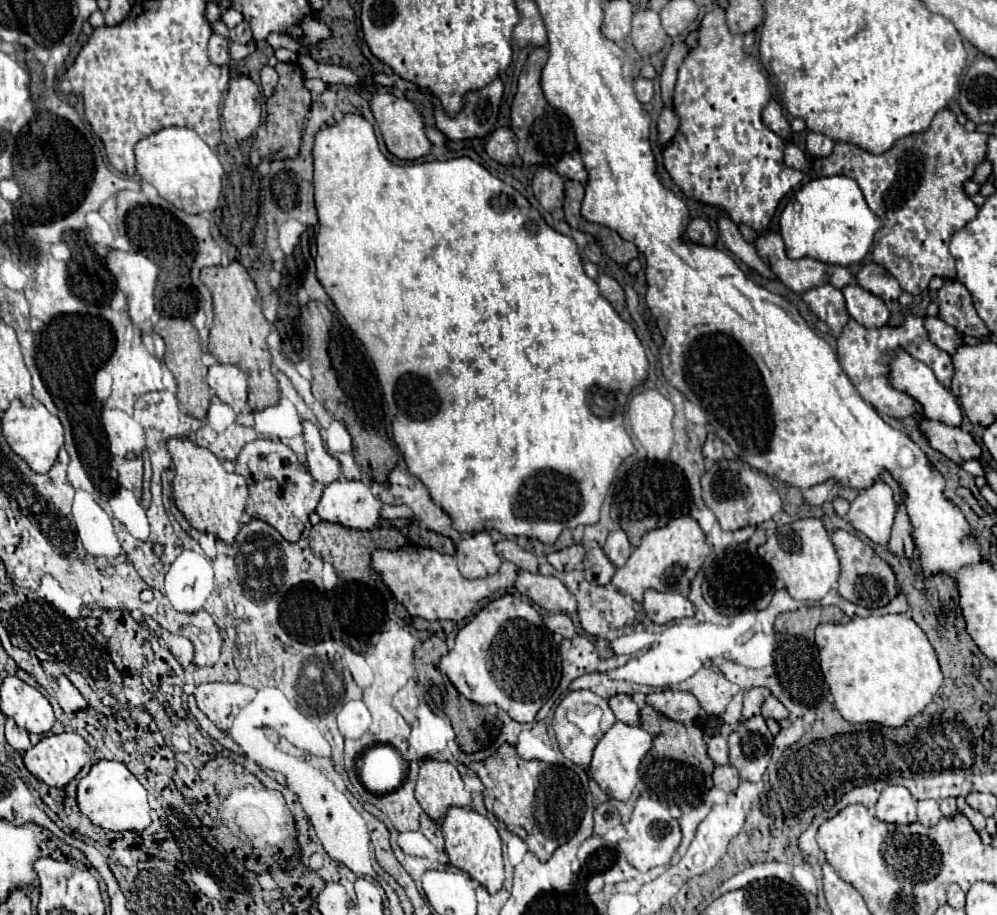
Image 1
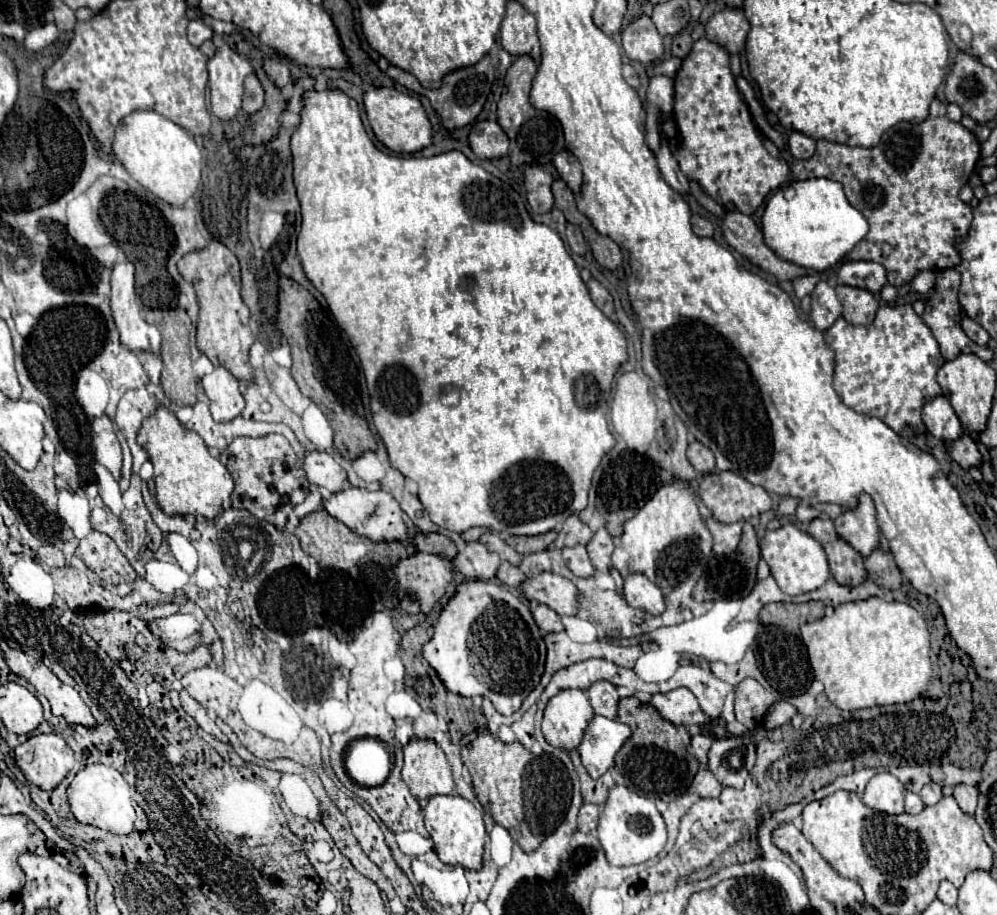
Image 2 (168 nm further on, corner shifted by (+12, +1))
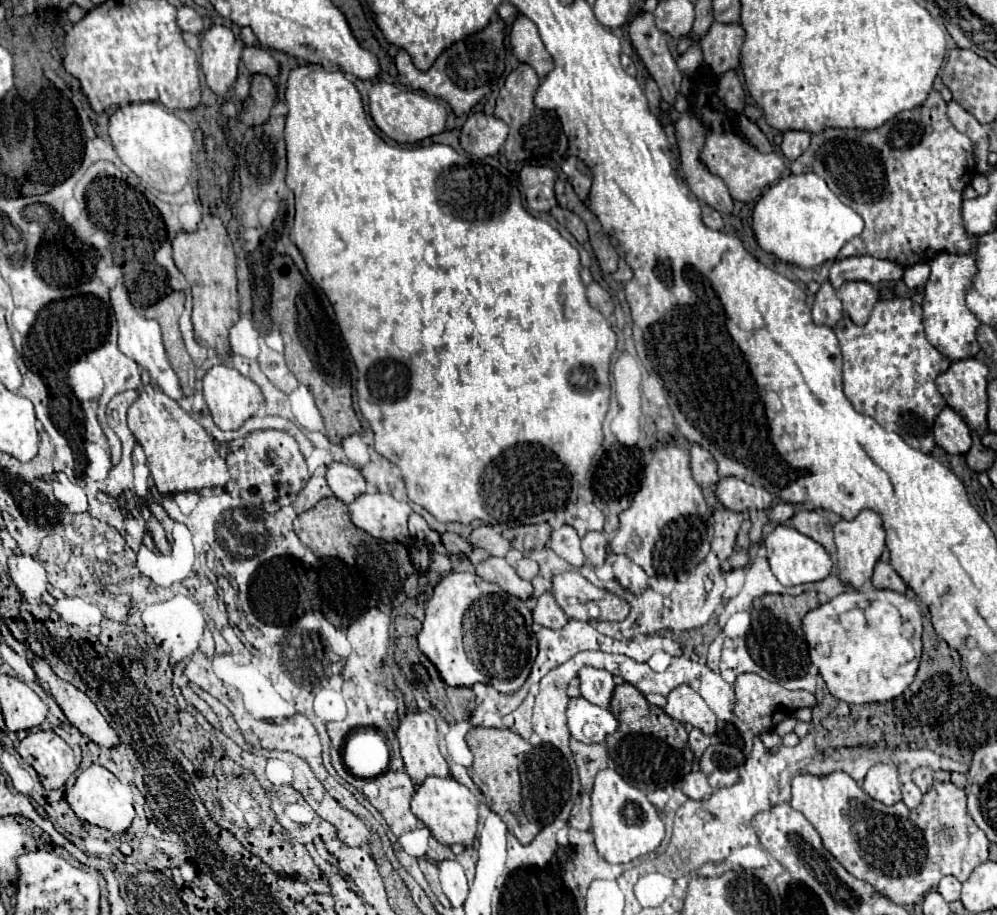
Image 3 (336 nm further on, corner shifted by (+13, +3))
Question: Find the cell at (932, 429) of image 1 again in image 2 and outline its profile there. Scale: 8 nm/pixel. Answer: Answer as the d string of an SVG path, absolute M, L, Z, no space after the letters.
M963 433L957 441L949 441L947 449L953 461L957 461L963 469L981 467L981 453L979 453L977 443L971 439L971 435Z

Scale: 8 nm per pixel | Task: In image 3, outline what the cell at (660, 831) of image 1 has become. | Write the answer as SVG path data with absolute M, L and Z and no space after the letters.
M614 769L598 771L594 779L592 799L592 833L596 839L598 855L608 863L630 863L636 857L652 853L664 839L664 823L658 817L656 807L646 795L628 785Z

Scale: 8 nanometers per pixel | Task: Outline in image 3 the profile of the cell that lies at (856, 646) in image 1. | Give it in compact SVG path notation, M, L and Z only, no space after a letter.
M858 589L844 591L830 599L828 603L812 609L802 619L802 629L808 641L810 659L818 665L820 675L828 691L846 703L872 703L872 701L892 701L904 693L904 689L914 681L922 655L922 610L918 599L888 589Z

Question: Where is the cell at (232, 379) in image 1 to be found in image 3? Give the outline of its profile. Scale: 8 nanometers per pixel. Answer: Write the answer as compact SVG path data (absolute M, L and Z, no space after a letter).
M214 365L204 375L202 385L204 385L204 397L208 403L208 409L214 417L214 423L222 431L240 429L244 425L244 421L250 419L264 403L264 395L260 391L260 387L254 381L250 381L248 377L244 377L240 371L236 371L234 367L228 367L228 365Z

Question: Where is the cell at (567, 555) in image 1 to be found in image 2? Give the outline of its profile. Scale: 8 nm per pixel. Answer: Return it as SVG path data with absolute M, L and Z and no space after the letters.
M571 515L567 521L565 521L565 529L561 529L559 537L555 539L553 547L555 549L563 549L563 547L575 547L575 545L587 545L593 537L593 531L579 521L577 515Z

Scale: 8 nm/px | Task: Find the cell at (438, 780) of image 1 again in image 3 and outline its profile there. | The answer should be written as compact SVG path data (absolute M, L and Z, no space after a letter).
M406 711L396 729L396 737L406 773L416 785L420 785L428 775L448 775L448 763L438 749L436 721L430 713Z

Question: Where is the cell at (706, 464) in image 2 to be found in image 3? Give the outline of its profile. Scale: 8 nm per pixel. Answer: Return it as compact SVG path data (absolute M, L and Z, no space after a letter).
M700 445L690 447L692 455L692 477L700 487L712 487L718 483L718 473L716 473L716 459L712 457L710 451L706 451Z

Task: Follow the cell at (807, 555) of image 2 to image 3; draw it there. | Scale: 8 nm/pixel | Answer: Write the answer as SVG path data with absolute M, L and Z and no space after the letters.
M776 525L776 529L764 539L764 543L766 543L766 551L768 551L770 569L782 585L800 585L800 583L822 581L830 575L832 557L828 555L828 551L814 539L792 529L790 525Z

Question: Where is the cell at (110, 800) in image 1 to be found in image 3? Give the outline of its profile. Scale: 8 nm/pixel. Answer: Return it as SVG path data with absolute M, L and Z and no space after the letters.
M90 765L88 769L78 773L76 783L66 791L66 801L70 803L72 811L92 823L98 825L102 829L108 829L112 833L122 833L132 825L132 819L136 817L134 811L134 799L132 799L132 789L124 783L120 783L108 769L100 767L100 765Z

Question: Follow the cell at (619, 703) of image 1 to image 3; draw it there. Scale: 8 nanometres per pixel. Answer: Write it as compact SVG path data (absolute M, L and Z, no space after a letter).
M582 667L578 673L578 683L580 683L580 695L584 699L604 709L610 705L614 681L608 671L594 669L594 667Z

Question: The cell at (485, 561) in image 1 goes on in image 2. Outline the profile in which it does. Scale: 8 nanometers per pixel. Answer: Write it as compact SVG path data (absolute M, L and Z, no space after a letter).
M471 541L465 543L465 547L457 553L457 557L453 559L453 567L467 579L485 581L495 577L499 567L499 557L497 553L489 553L485 545L481 545L479 541Z

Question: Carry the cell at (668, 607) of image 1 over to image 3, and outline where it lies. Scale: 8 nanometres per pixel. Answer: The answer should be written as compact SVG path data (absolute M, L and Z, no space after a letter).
M610 553L606 557L606 561L612 565L616 579L630 589L632 593L642 593L644 589L648 589L648 575L644 573L642 567L638 567L636 563L632 563L626 555L616 555Z

